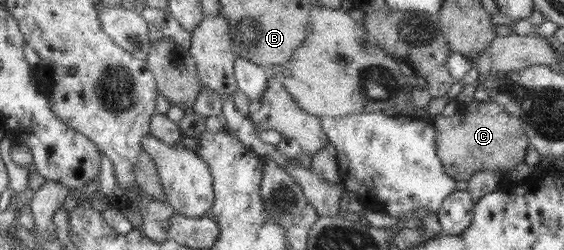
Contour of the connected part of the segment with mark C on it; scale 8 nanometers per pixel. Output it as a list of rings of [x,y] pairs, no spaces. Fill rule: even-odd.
[[[473,99],[468,105],[459,104],[457,112],[451,117],[438,115],[433,120],[442,163],[455,180],[468,181],[473,173],[482,170],[501,174],[524,160],[529,143],[521,121],[506,114],[494,101],[477,102]]]

